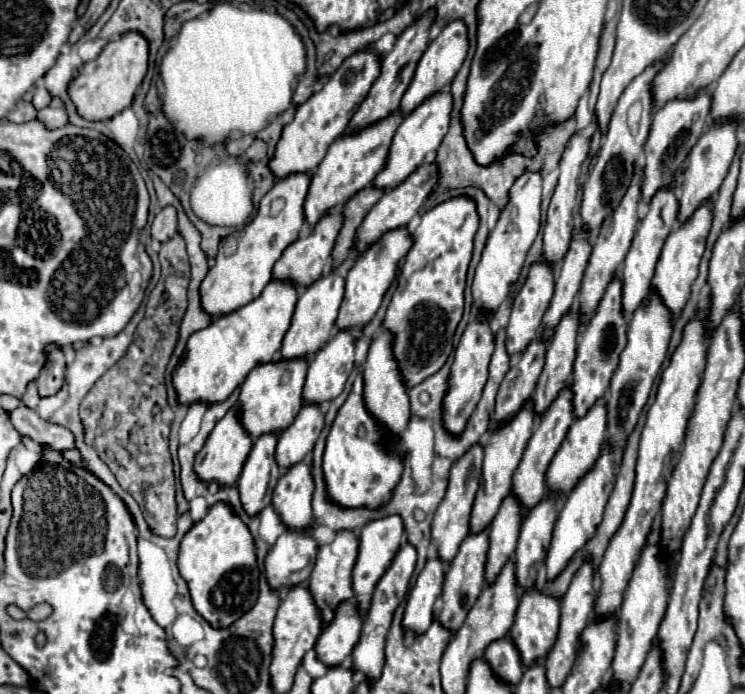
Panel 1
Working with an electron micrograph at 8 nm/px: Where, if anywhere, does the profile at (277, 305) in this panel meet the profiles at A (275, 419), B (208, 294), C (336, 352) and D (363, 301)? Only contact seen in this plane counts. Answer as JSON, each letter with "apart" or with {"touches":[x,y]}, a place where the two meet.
{"A":{"touches":[254,367]},"B":{"touches":[246,303]},"C":"apart","D":"apart"}

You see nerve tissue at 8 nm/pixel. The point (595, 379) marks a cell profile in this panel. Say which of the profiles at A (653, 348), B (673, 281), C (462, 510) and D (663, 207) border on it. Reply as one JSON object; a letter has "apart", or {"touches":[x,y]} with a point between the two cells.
{"A":{"touches":[618,358]},"B":"apart","C":"apart","D":{"touches":[621,298]}}

